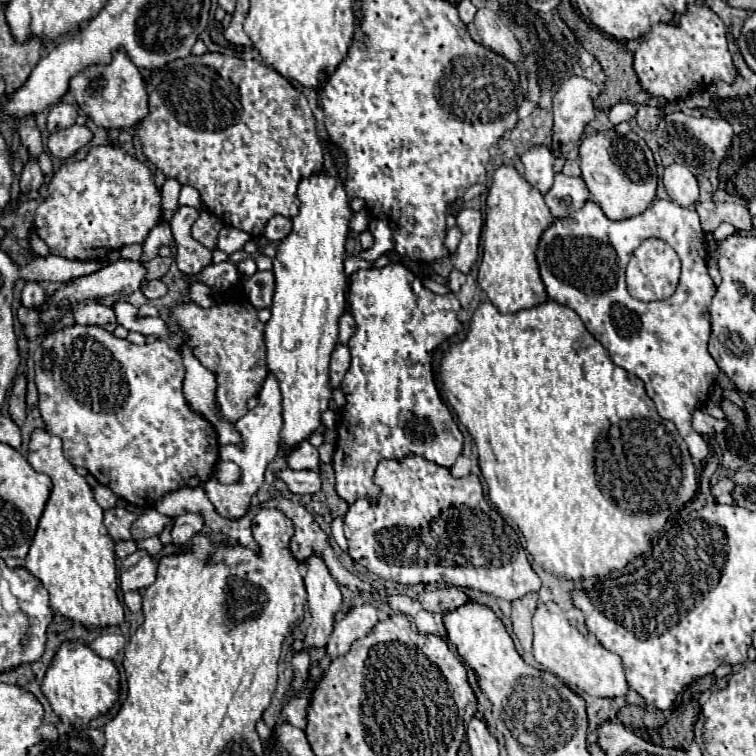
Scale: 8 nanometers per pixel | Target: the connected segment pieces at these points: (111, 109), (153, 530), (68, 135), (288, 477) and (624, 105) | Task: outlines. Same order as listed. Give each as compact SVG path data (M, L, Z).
M116 52L112 62L106 66L90 66L70 80L70 94L78 102L82 114L86 114L96 126L106 130L126 130L136 126L148 116L148 94L146 84L138 68L122 52Z
M146 508L144 514L140 514L140 518L136 518L136 522L132 524L132 538L136 542L144 540L144 538L150 538L150 536L156 536L164 530L164 526L172 524L172 518L164 516L164 514L158 514L156 510L152 508Z
M74 124L68 130L58 130L48 138L48 148L50 154L66 160L70 156L74 156L82 146L86 146L92 140L92 132L86 126L78 126Z
M282 470L278 474L294 494L316 494L322 486L320 474L312 470Z
M620 102L620 104L616 104L616 106L610 108L608 116L610 116L610 122L612 122L612 124L628 122L630 118L636 116L636 106L632 106L632 104L628 104L628 102Z

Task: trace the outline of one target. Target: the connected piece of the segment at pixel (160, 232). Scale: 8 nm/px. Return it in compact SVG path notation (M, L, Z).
M164 220L164 222L160 222L160 224L156 224L152 230L150 230L150 234L148 234L148 238L146 238L146 242L144 242L144 256L156 256L158 254L158 248L162 246L162 244L170 244L170 240L172 240L172 232L170 232L170 224Z

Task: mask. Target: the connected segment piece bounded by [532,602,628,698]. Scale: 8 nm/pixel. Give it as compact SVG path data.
M556 602L538 604L532 616L532 628L534 628L532 652L536 662L542 664L544 670L556 674L564 684L576 686L586 694L598 698L618 698L628 692L622 660L616 654L608 652L598 642L592 642L586 636L582 636L574 626L570 626L570 622L566 620L564 612L558 608Z

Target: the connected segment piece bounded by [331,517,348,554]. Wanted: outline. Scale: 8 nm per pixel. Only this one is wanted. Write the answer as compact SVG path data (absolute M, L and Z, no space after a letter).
M338 517L333 518L331 522L331 533L339 547L348 554L348 542L343 531L343 520L340 520Z

